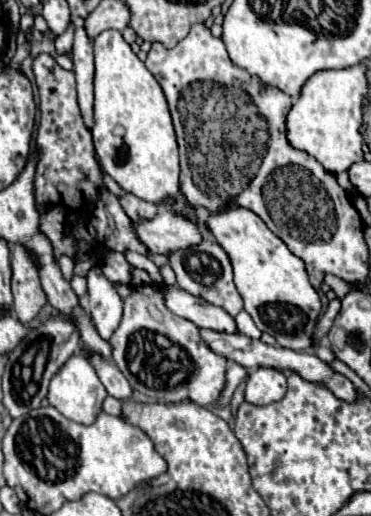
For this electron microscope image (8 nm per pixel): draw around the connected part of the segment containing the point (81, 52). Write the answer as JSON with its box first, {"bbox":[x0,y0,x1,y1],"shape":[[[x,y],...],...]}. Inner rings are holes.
{"bbox":[74,27,94,129],"shape":[[[82,27],[74,29],[74,75],[78,81],[78,103],[82,109],[84,125],[88,129],[94,127],[93,102],[94,102],[94,55],[93,41],[84,33]]]}

